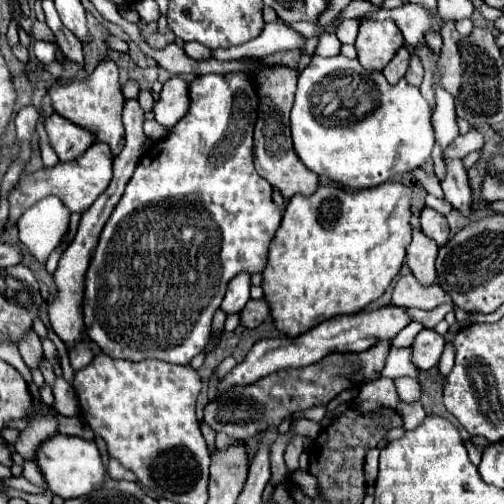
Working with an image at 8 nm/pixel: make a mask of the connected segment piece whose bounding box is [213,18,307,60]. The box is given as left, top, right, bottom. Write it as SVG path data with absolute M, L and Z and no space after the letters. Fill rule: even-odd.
M275 20L265 24L263 32L251 40L249 44L241 44L241 46L233 46L227 50L213 50L213 58L217 60L239 60L243 56L255 56L255 58L263 58L269 54L275 54L279 50L301 50L305 46L307 38L297 32L295 28L291 28L289 24L285 24L283 20Z

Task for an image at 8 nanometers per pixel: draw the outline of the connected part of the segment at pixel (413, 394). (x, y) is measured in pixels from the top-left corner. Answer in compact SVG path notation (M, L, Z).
M399 378L395 382L395 388L397 388L397 394L401 400L405 402L415 402L419 400L419 384L411 378Z

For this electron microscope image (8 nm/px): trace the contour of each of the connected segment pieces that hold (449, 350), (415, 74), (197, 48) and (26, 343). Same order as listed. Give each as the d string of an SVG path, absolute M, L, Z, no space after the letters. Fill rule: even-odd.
M447 342L445 352L443 352L443 358L441 358L441 364L439 364L439 370L441 370L443 376L447 376L451 372L453 360L455 360L455 346L453 346L453 342Z
M415 52L411 54L411 64L409 64L409 70L405 74L405 80L409 84L415 84L415 86L419 86L423 82L423 64L421 64L421 58Z
M197 42L185 44L185 52L187 52L187 56L191 56L193 60L209 60L209 58L211 58L211 50L205 48L205 46L201 46L201 44L197 44Z
M31 330L29 334L25 334L25 338L21 338L21 342L17 342L17 346L19 346L21 358L25 360L25 364L31 370L37 370L39 364L41 364L41 360L43 360L43 348L41 348L39 336Z

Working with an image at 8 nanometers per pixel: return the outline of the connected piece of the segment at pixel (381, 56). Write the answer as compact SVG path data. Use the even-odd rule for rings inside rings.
M361 20L355 40L357 58L369 70L383 70L393 54L403 46L403 34L393 20Z

